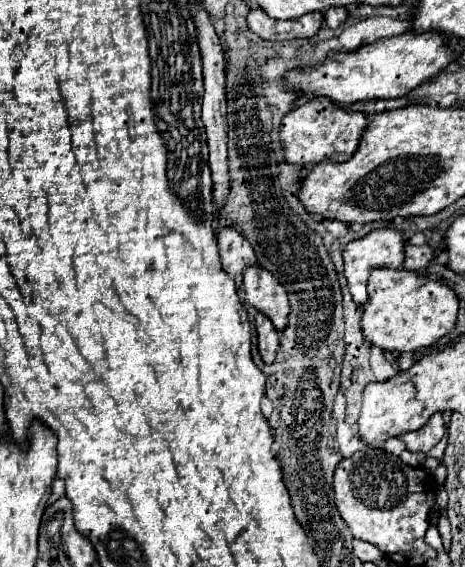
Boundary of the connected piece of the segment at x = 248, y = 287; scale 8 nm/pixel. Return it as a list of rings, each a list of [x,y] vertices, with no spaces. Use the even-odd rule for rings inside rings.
[[[250,266],[248,270],[244,270],[244,292],[246,302],[266,314],[278,332],[288,326],[288,296],[284,286],[280,286],[280,282],[276,282],[272,274],[268,274],[260,266]]]

